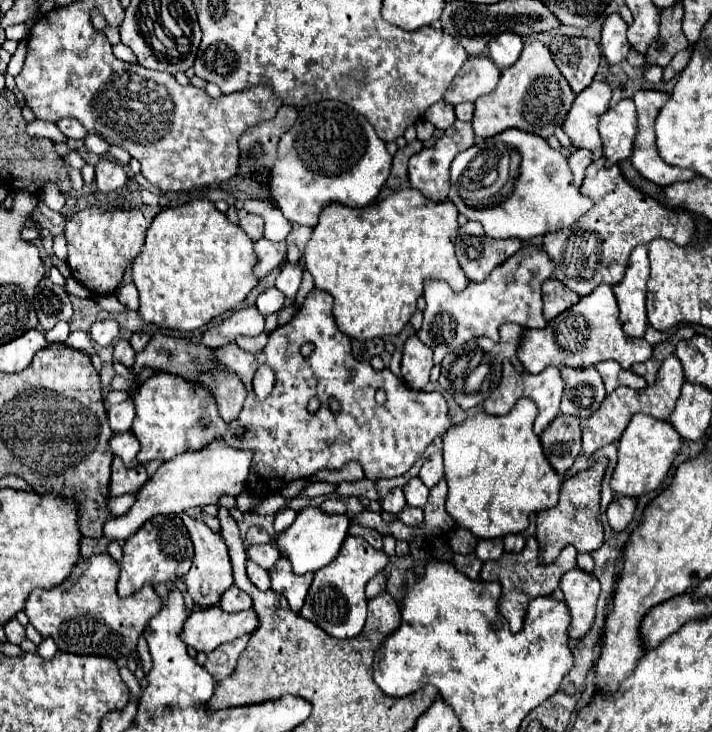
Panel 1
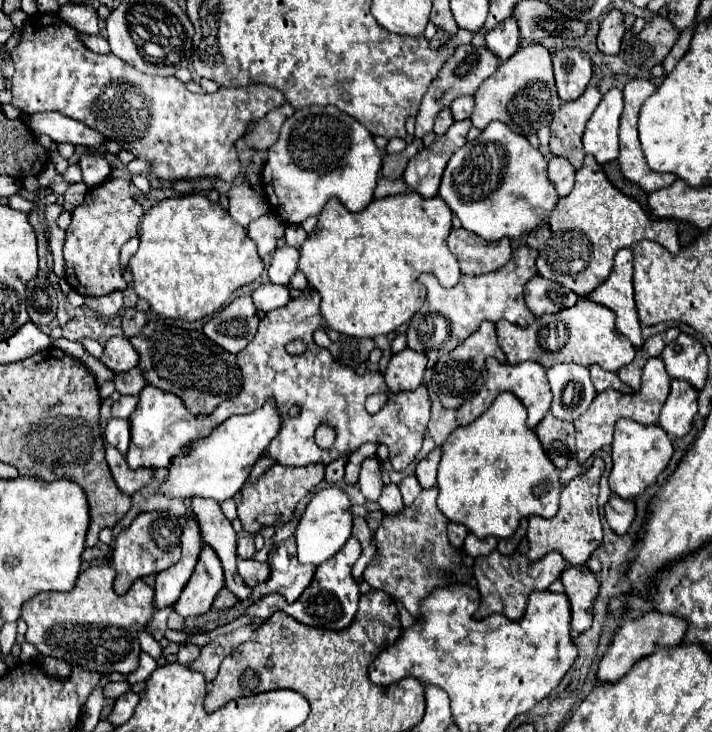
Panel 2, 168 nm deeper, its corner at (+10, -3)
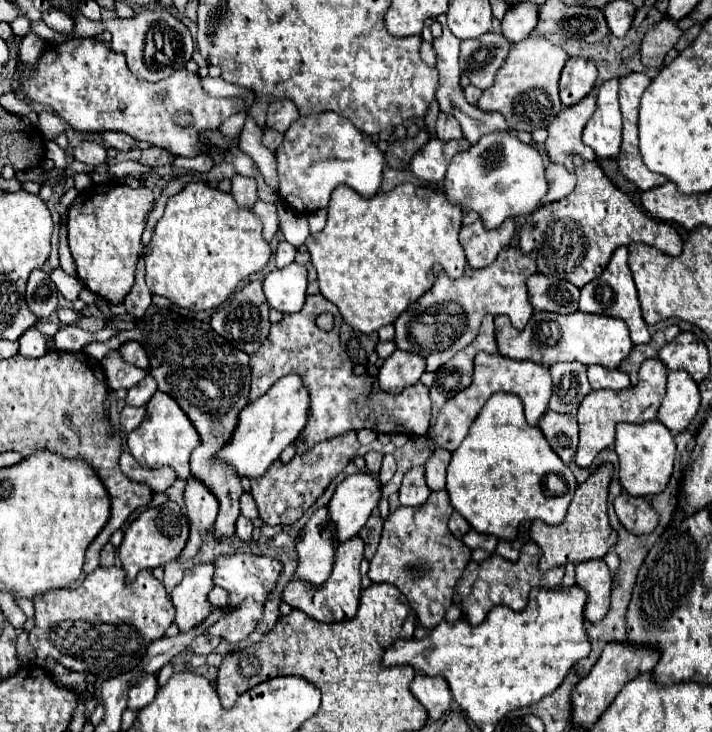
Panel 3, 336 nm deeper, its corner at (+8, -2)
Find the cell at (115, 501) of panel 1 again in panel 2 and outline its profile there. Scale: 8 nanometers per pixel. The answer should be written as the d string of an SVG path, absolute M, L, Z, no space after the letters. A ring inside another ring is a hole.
M204 544L200 548L194 574L184 586L182 596L174 604L174 610L182 618L204 614L212 608L212 600L222 588L224 588L224 572L222 572L220 560L216 552L208 544Z

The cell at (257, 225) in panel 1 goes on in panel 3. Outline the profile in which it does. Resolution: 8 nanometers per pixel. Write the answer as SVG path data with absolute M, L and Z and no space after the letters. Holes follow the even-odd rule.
M236 173L232 177L232 195L240 207L252 207L252 203L258 199L256 179Z

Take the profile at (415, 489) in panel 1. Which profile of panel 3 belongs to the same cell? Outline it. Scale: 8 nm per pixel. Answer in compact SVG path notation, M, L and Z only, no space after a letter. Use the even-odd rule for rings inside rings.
M424 465L412 467L404 475L404 481L402 481L402 487L400 487L400 503L406 505L406 507L422 505L428 499L430 493L432 491L428 489L428 485L424 481Z

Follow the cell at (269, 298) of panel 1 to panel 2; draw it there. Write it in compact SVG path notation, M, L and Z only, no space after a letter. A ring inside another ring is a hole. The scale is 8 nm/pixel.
M264 284L258 290L254 290L252 300L254 300L254 306L260 312L270 312L270 310L276 310L276 308L284 306L290 300L290 292L288 292L286 286Z

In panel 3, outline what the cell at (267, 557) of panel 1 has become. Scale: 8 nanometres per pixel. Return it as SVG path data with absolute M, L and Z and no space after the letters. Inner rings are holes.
M240 515L238 521L236 521L236 535L238 535L242 541L252 541L252 531L254 531L252 521Z

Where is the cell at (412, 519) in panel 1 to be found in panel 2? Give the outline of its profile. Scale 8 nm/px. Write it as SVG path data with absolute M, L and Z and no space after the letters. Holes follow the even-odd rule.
M396 484L384 486L384 490L382 490L382 496L380 496L378 504L380 504L380 508L382 508L382 512L384 512L384 514L390 514L390 516L394 516L394 514L402 512L402 508L404 508L404 502L402 502L402 496L400 496L400 490L396 488Z

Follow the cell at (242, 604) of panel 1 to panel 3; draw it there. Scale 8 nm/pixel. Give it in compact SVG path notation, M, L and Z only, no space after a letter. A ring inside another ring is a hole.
M214 587L214 589L210 591L210 595L208 595L208 601L212 603L212 607L222 609L222 607L228 603L228 591L224 591L224 589L220 589L220 587Z

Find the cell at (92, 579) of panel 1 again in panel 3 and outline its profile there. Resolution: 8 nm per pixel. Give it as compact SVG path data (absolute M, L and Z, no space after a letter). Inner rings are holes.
M98 567L90 575L86 575L84 583L78 589L44 591L44 595L36 595L32 603L36 611L34 615L36 629L30 631L30 645L36 651L36 663L44 665L46 659L54 659L72 671L100 675L100 677L118 677L136 669L142 657L146 655L148 645L154 639L164 637L164 631L172 625L176 613L164 585L150 571L140 571L138 577L130 585L126 585L122 567Z

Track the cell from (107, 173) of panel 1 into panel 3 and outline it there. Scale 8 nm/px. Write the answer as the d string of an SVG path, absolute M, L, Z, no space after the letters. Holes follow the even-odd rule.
M82 141L74 147L74 159L90 163L90 165L102 165L106 163L106 149L100 143L94 141Z

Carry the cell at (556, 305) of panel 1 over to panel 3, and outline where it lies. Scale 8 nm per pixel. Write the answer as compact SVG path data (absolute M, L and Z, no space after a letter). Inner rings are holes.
M534 273L528 279L528 299L532 307L538 311L568 315L578 311L580 289L564 279L554 279L542 273Z

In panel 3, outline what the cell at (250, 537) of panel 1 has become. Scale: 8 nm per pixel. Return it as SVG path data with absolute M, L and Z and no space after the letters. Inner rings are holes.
M348 431L344 435L316 443L316 447L308 449L306 453L294 455L294 459L288 465L276 461L260 479L250 479L252 483L250 495L254 497L264 523L266 525L296 523L302 517L302 513L316 503L324 489L344 471L344 467L350 463L352 457L356 457L358 451L360 443L356 439L356 433Z

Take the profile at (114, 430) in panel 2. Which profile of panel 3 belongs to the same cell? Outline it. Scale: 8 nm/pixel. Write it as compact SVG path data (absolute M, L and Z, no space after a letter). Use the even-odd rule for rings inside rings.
M126 405L120 413L120 425L122 425L122 431L130 433L132 429L136 429L142 419L146 415L146 405L144 407L132 407L132 405Z

